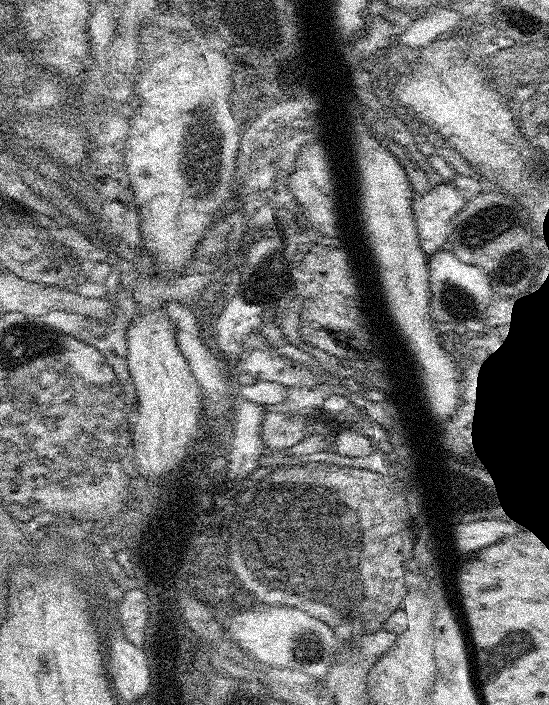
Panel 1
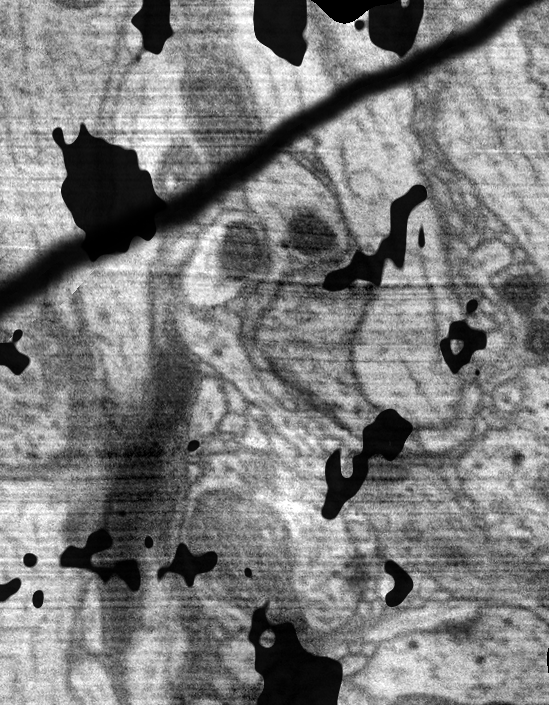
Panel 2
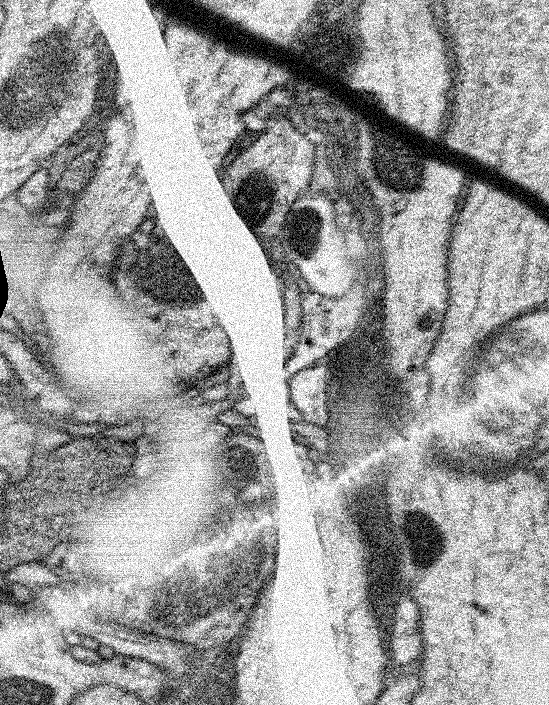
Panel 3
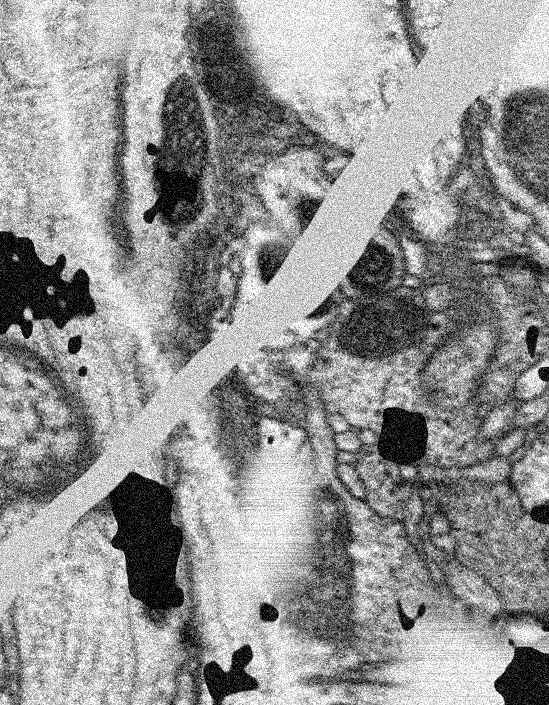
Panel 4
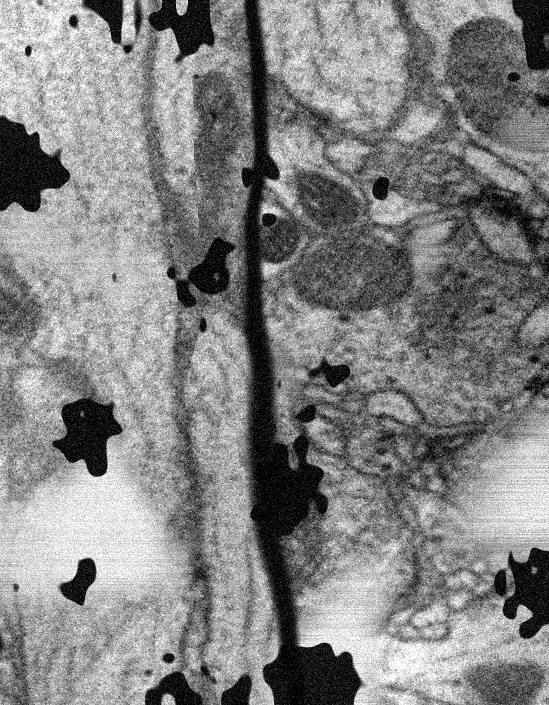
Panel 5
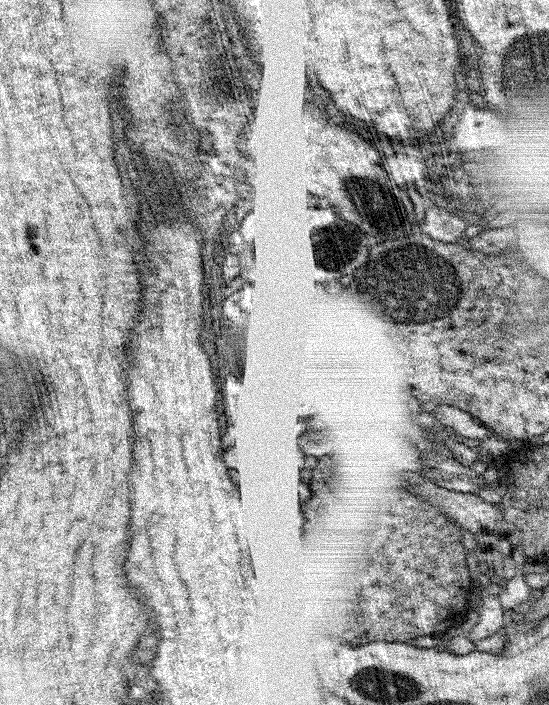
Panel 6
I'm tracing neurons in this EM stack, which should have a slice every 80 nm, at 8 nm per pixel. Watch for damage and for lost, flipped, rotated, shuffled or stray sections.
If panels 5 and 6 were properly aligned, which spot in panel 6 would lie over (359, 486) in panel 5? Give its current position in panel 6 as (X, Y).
(417, 497)

